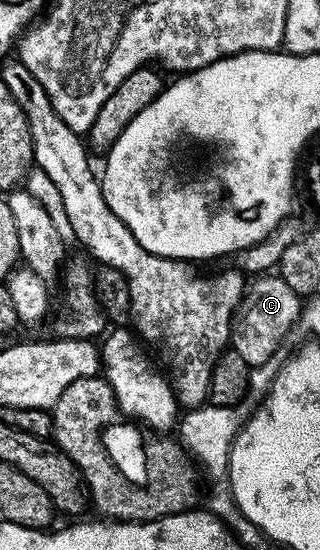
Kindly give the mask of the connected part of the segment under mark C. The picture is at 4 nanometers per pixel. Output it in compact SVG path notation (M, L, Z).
M265 274L254 280L253 285L250 283L246 287L238 314L232 323L229 342L232 351L240 354L247 365L259 367L279 352L283 338L298 318L300 321L303 302L277 274Z

